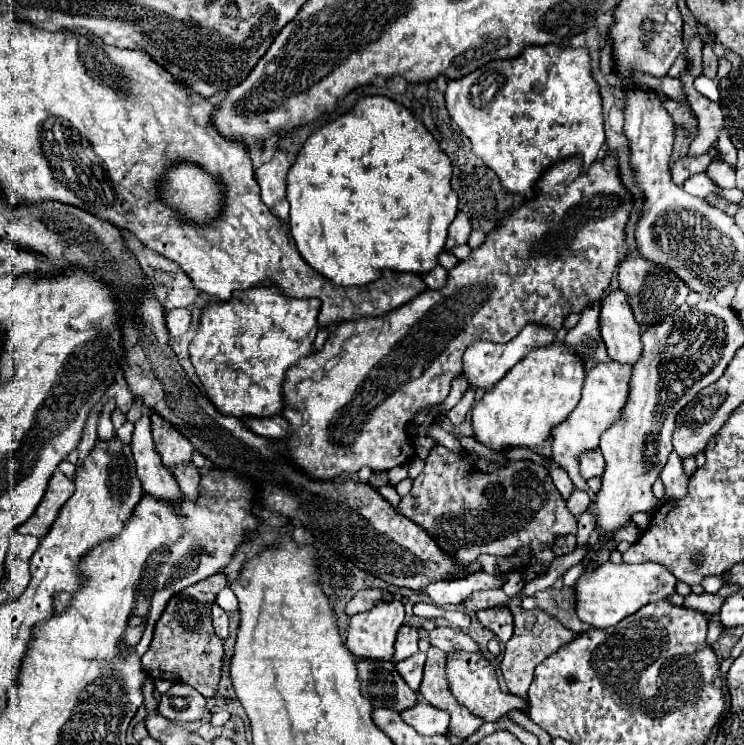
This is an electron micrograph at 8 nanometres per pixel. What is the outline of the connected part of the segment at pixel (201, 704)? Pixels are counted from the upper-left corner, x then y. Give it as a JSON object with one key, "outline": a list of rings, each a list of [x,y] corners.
{"outline":[[[176,682],[166,694],[162,694],[158,710],[168,720],[194,722],[206,712],[206,698],[192,686]]]}

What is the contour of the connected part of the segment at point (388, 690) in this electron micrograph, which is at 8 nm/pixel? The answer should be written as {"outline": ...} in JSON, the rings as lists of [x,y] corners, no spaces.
{"outline":[[[356,658],[356,666],[360,690],[366,698],[372,700],[374,706],[384,706],[402,712],[404,708],[416,704],[416,692],[412,692],[408,684],[398,676],[392,662]]]}

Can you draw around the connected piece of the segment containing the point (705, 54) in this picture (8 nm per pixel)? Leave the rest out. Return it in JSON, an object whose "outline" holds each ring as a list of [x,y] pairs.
{"outline":[[[706,44],[704,48],[702,48],[702,66],[704,66],[704,76],[708,76],[708,78],[716,78],[716,68],[718,68],[718,56],[714,54],[714,50],[712,50],[712,46],[710,44]]]}

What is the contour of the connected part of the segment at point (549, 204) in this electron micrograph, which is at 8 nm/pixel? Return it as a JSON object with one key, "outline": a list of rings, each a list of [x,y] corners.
{"outline":[[[576,156],[572,160],[564,160],[564,162],[548,168],[548,172],[544,172],[544,180],[540,180],[536,198],[530,202],[524,202],[522,208],[508,212],[508,216],[504,216],[500,228],[496,232],[490,232],[486,236],[486,242],[480,248],[476,248],[468,260],[462,260],[456,268],[452,268],[448,272],[448,282],[442,290],[424,290],[420,296],[416,296],[416,300],[410,300],[408,304],[388,312],[382,318],[378,316],[378,318],[364,318],[364,320],[352,320],[348,324],[340,324],[340,328],[334,328],[334,332],[328,336],[322,352],[308,356],[308,360],[300,360],[300,364],[296,364],[292,370],[288,370],[288,376],[284,380],[282,416],[292,426],[292,434],[286,440],[286,444],[290,446],[292,462],[298,468],[302,468],[306,474],[310,474],[314,478],[322,478],[322,480],[336,480],[346,474],[356,474],[362,466],[370,466],[374,472],[380,472],[380,470],[392,470],[394,466],[400,466],[400,464],[408,464],[410,458],[414,456],[414,446],[408,436],[410,420],[424,406],[440,404],[446,400],[446,396],[450,392],[452,378],[462,372],[462,354],[472,340],[510,342],[512,338],[518,336],[518,332],[524,328],[524,324],[528,324],[528,320],[538,320],[542,324],[548,324],[550,328],[560,330],[564,324],[564,318],[568,314],[580,312],[580,310],[584,310],[584,304],[600,300],[602,292],[608,288],[608,284],[612,280],[612,274],[614,274],[616,264],[620,262],[620,256],[624,256],[624,252],[626,252],[624,226],[626,226],[630,210],[632,210],[632,196],[620,184],[616,164],[612,164],[612,160],[598,160],[596,164],[592,164],[592,170],[588,170],[588,172],[584,172],[580,168],[580,160],[576,160]]]}

